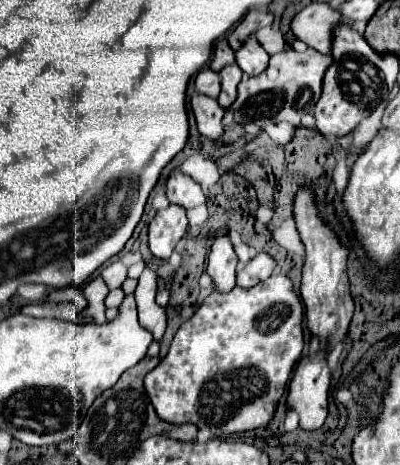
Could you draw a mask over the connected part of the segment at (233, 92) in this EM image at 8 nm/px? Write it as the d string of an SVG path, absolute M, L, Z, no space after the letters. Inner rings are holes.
M229 64L227 68L223 68L219 72L219 76L221 76L221 94L219 94L217 100L223 108L229 108L231 102L235 100L235 96L237 96L237 84L241 82L243 72L237 64Z

